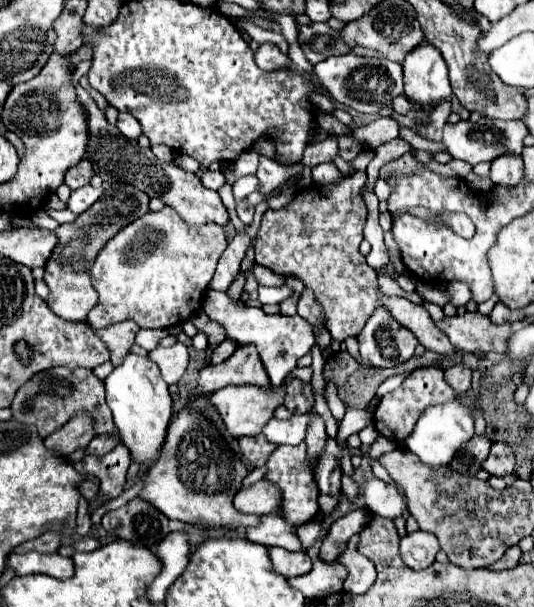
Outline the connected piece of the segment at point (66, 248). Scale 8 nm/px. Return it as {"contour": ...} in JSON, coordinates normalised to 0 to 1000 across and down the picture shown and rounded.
{"contour":[[[217,301],[202,308],[180,338],[172,338],[157,354],[146,354],[135,367],[112,371],[101,377],[101,387],[112,394],[105,407],[97,410],[97,420],[90,423],[86,433],[86,453],[82,463],[94,473],[94,489],[90,489],[90,506],[116,526],[127,529],[157,529],[165,512],[184,499],[184,483],[172,473],[169,463],[169,437],[184,423],[184,414],[202,400],[228,374],[247,367],[251,361],[266,357],[277,351],[277,321],[247,305]]]}

